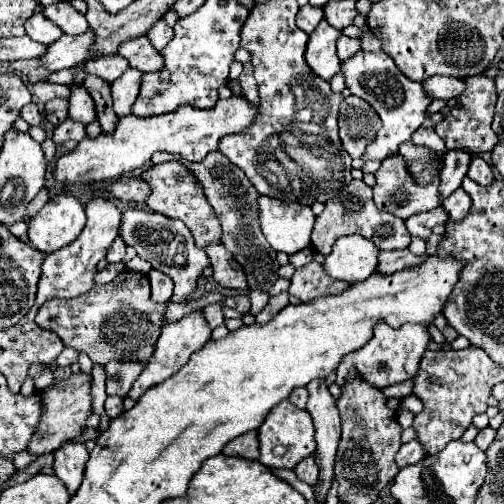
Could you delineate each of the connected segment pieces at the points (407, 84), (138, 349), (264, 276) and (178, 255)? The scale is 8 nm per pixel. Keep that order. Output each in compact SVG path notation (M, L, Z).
M360 50L342 62L340 72L346 78L346 88L350 90L350 94L366 100L384 122L382 128L378 130L376 140L366 148L362 160L364 162L386 160L388 156L398 154L398 146L402 142L408 142L412 138L412 134L420 128L420 124L426 118L426 108L432 102L432 100L428 100L428 96L424 96L422 84L408 80L384 50L380 50L380 52Z
M124 270L108 284L96 284L90 292L72 300L50 300L36 314L36 324L56 332L64 346L88 354L96 364L110 360L148 360L162 330L164 304L150 300L146 274Z
M160 152L156 156L152 156L152 164L160 164L166 160L178 160L182 162L188 170L192 170L192 174L198 178L198 182L204 188L204 194L208 198L208 202L212 204L212 208L216 210L216 216L222 224L224 236L222 236L222 244L226 246L226 250L238 260L238 264L244 268L250 290L264 290L268 292L274 282L278 280L278 260L276 260L276 250L268 244L268 240L264 238L262 230L260 230L260 220L258 220L258 190L248 182L246 174L240 172L240 168L236 164L232 164L224 154L220 152L210 152L204 160L200 162L188 162L182 156L170 156L168 152Z
M132 208L124 212L120 232L122 232L122 240L128 246L134 246L138 256L142 256L146 262L152 264L152 268L168 274L174 280L172 302L178 302L178 304L188 302L188 296L198 288L200 274L204 272L206 266L210 266L206 252L196 248L188 228L178 220L168 220L166 216Z

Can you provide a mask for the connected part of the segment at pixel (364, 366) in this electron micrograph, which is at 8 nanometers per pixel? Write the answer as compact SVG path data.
M378 324L374 338L358 352L352 352L344 358L344 362L340 364L340 368L336 371L336 384L344 386L350 378L352 372L356 372L364 382L376 386L376 388L386 388L404 380L410 380L412 376L416 376L416 368L418 368L418 360L422 358L426 346L428 346L428 330L426 324L404 324L404 328L386 328L386 324Z

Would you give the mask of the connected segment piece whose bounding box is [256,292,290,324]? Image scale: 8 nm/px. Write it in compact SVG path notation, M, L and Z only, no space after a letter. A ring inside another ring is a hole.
M280 292L278 296L272 296L270 300L268 300L268 304L264 306L264 310L256 316L256 322L258 324L266 324L270 318L274 318L284 306L288 306L288 292Z

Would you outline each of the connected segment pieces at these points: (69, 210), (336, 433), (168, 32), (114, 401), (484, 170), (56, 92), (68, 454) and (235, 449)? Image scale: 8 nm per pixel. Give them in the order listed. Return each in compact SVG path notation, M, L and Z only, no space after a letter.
M58 194L28 220L28 238L44 254L74 242L86 224L84 206L70 194Z
M314 380L312 384L308 384L306 390L310 392L306 410L314 418L316 444L318 444L314 458L316 458L316 464L320 466L320 478L318 478L314 494L318 502L326 502L326 494L332 488L334 460L336 460L338 442L340 442L340 414L324 380Z
M158 20L158 22L146 32L146 36L148 36L150 44L152 44L156 50L162 50L162 48L172 40L174 32L172 32L172 28L170 28L164 20Z
M108 396L104 402L104 410L110 418L118 418L124 412L124 400L120 396Z
M474 156L472 158L470 168L468 168L468 178L474 180L476 184L480 184L480 186L486 186L486 184L492 184L494 182L492 168L480 156Z
M38 82L32 86L32 92L38 100L42 102L50 102L54 98L68 98L70 96L70 88L68 86L60 86L60 84L48 84L48 82Z
M64 442L54 452L54 472L68 488L68 494L74 496L84 478L84 464L88 460L88 450L84 444Z
M246 432L240 438L234 438L232 442L228 442L222 450L224 456L238 456L238 458L246 458L246 460L258 460L260 452L258 452L258 432Z

